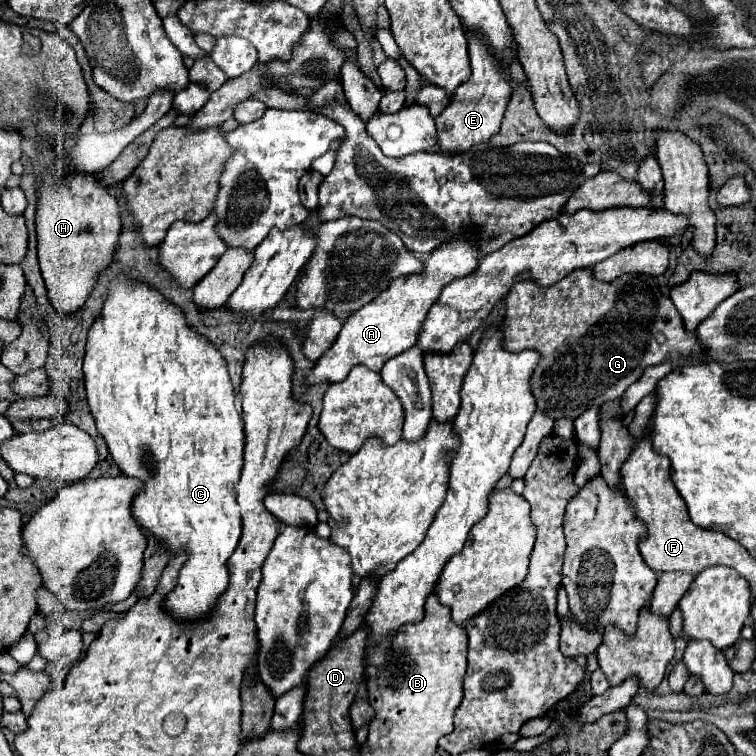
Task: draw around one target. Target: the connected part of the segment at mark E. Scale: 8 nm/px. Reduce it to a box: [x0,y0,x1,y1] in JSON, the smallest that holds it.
[435,40,513,154]

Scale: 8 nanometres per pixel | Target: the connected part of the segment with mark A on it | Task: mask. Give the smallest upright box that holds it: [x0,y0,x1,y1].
[305,236,479,386]

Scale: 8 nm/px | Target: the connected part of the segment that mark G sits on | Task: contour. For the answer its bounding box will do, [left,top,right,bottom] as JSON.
[503,270,705,420]

